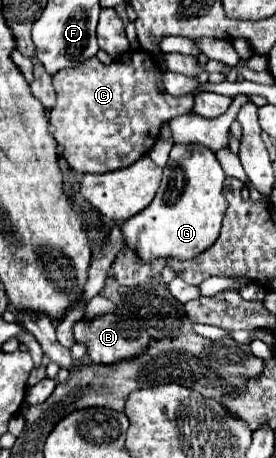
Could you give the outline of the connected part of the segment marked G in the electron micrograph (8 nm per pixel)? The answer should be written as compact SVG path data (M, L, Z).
M174 144L164 166L162 184L150 208L144 208L138 216L132 216L122 224L126 244L146 262L154 258L188 260L202 254L216 242L228 208L226 198L222 196L224 178L224 170L210 148Z

